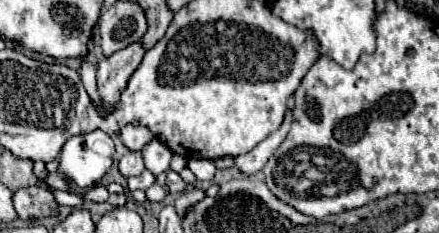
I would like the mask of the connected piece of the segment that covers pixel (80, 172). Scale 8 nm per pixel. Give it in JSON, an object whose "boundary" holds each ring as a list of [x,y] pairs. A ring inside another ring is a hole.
{"boundary":[[[104,131],[70,137],[58,155],[58,177],[80,189],[102,181],[114,163],[114,141]]]}

